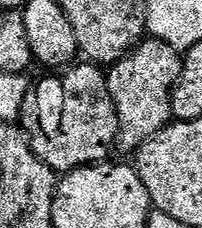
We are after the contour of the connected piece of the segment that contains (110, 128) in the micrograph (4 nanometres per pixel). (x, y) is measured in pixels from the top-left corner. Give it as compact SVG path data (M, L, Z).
M77 62L60 74L46 76L49 77L39 81L34 92L32 89L26 95L21 107L19 124L29 142L30 150L55 174L74 172L77 168L87 167L88 164L108 161L109 147L112 149L117 142L117 111L109 97L106 73L92 62Z

